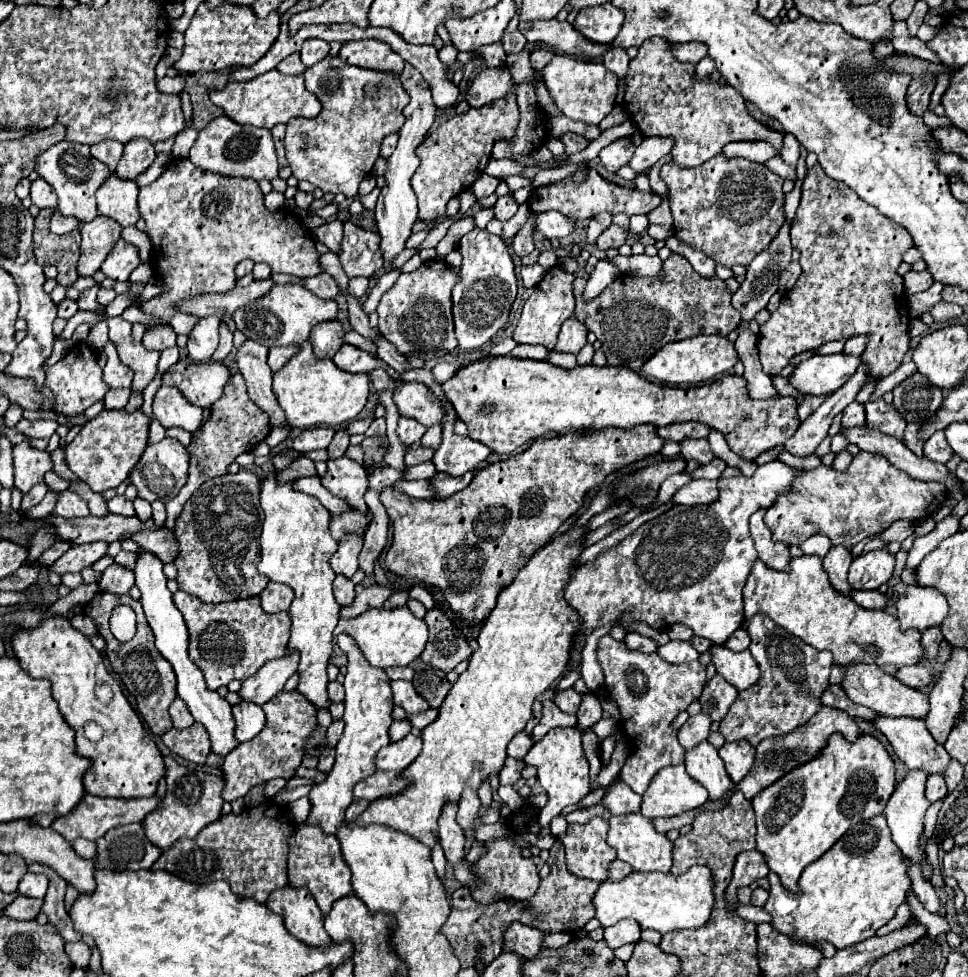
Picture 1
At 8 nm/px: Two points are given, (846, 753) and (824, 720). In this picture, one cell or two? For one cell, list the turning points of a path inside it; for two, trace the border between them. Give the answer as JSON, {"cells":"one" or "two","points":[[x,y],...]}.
{"cells":"two","points":[[792,770],[817,759],[824,751],[824,748],[827,747],[828,740],[833,735],[842,735],[844,740],[852,743],[856,742],[861,734]]}

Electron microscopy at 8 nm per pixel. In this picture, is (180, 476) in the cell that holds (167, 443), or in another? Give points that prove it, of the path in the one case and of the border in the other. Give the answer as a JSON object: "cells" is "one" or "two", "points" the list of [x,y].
{"cells":"one","points":[[170,460]]}

